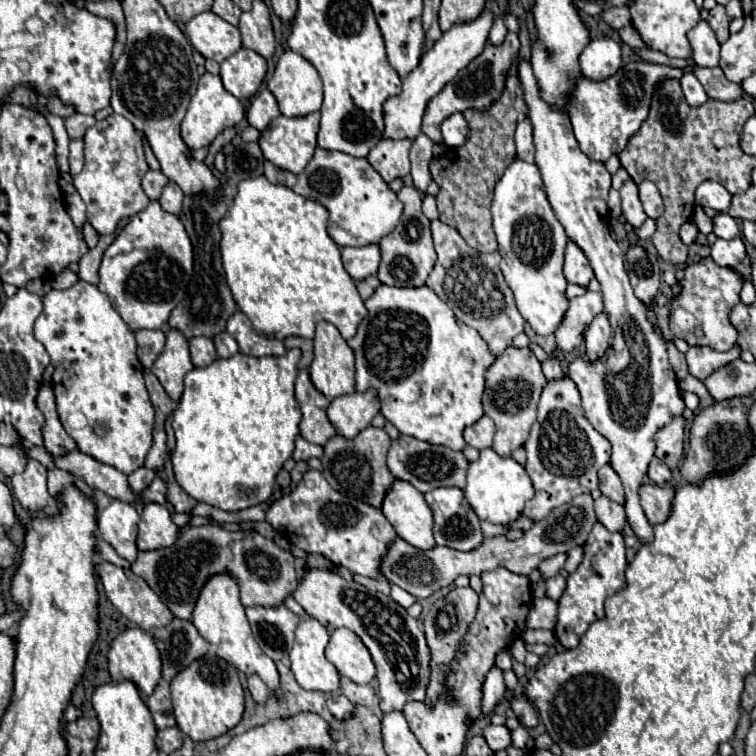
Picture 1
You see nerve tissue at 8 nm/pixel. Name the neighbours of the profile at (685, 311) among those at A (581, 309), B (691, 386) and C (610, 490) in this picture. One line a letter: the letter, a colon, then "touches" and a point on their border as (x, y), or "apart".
A: apart
B: apart
C: apart

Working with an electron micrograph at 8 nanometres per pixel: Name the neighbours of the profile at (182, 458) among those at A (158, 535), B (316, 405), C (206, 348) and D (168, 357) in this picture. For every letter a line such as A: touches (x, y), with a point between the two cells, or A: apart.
A: apart
B: touches (297, 402)
C: touches (208, 364)
D: touches (183, 384)

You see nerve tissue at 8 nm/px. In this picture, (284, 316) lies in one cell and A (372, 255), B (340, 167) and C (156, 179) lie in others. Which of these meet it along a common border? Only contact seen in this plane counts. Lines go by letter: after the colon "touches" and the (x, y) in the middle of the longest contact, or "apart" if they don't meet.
A: touches (345, 269)
B: touches (327, 212)
C: apart

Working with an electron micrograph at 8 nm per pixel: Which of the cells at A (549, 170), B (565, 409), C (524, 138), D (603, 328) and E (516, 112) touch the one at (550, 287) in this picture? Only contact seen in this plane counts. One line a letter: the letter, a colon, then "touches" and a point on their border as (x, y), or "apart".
A: touches (549, 201)
B: apart
C: touches (524, 160)
D: apart
E: touches (492, 198)

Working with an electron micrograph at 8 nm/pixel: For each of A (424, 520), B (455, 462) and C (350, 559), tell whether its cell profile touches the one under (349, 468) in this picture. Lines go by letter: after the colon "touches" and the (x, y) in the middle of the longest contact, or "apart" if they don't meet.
A: touches (386, 494)
B: touches (387, 463)
C: touches (347, 495)

